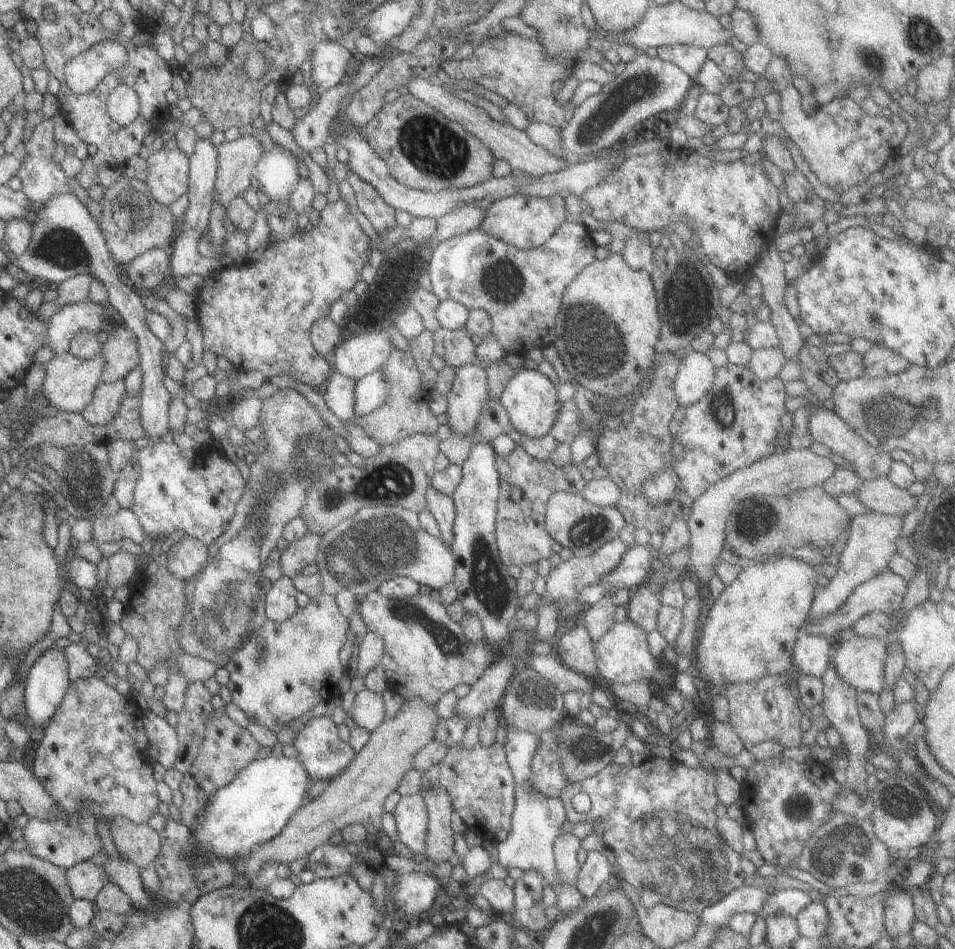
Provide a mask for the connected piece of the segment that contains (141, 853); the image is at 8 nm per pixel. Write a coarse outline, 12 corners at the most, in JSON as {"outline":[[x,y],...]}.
{"outline":[[109,822],[120,858],[144,869],[161,838],[146,822]]}

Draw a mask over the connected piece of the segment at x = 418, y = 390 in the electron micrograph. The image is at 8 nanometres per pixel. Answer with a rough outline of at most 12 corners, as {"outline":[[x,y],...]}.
{"outline":[[407,350],[379,368],[389,399],[354,416],[375,444],[433,435],[433,393]]}

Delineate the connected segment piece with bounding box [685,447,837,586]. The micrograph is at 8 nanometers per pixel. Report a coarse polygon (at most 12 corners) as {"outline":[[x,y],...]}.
{"outline":[[781,448],[692,499],[685,568],[705,586],[726,547],[725,520],[757,495],[820,485],[836,466]]}

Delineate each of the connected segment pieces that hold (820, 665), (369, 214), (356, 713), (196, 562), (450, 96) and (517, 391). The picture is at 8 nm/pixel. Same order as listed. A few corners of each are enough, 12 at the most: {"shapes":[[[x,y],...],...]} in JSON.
{"shapes":[[[802,632],[791,664],[799,674],[821,678],[834,643]],[[351,171],[345,181],[376,233],[396,226],[393,208]],[[367,689],[355,693],[348,711],[371,732],[383,722],[383,699]],[[187,535],[166,555],[167,572],[186,581],[208,562],[206,545]],[[428,75],[408,93],[475,136],[495,160],[538,177],[566,167],[524,131],[491,120]],[[537,369],[509,377],[498,401],[513,430],[548,434],[561,406]]]}

